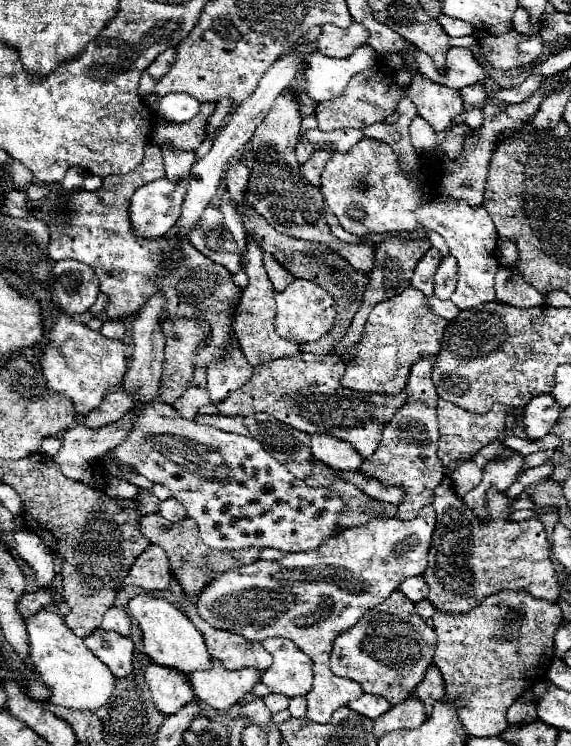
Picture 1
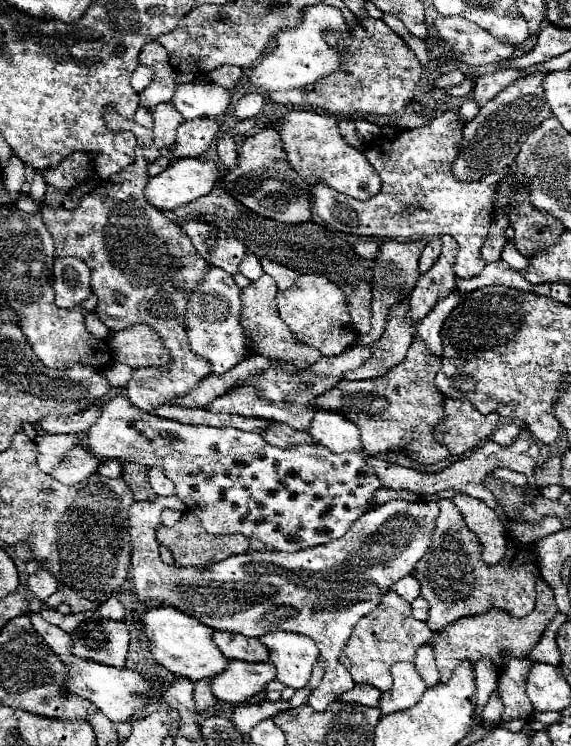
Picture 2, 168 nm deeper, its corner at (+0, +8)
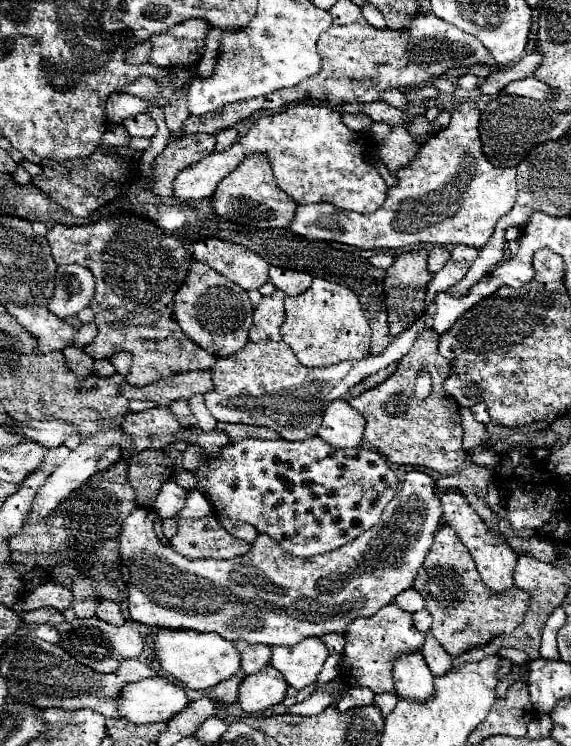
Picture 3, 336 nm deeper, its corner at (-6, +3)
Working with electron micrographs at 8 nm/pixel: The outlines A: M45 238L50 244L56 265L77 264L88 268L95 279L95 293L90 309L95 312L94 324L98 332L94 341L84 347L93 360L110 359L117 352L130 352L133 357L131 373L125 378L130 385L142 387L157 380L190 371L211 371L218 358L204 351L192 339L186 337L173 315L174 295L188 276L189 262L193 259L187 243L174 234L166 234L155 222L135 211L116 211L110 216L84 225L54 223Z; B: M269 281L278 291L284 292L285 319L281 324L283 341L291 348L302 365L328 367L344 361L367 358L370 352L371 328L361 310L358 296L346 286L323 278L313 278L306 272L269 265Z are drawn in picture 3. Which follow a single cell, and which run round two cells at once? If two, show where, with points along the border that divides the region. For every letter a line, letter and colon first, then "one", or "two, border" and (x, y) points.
A: one
B: two, border (313, 278), (308, 287), (301, 293), (291, 296), (286, 295)

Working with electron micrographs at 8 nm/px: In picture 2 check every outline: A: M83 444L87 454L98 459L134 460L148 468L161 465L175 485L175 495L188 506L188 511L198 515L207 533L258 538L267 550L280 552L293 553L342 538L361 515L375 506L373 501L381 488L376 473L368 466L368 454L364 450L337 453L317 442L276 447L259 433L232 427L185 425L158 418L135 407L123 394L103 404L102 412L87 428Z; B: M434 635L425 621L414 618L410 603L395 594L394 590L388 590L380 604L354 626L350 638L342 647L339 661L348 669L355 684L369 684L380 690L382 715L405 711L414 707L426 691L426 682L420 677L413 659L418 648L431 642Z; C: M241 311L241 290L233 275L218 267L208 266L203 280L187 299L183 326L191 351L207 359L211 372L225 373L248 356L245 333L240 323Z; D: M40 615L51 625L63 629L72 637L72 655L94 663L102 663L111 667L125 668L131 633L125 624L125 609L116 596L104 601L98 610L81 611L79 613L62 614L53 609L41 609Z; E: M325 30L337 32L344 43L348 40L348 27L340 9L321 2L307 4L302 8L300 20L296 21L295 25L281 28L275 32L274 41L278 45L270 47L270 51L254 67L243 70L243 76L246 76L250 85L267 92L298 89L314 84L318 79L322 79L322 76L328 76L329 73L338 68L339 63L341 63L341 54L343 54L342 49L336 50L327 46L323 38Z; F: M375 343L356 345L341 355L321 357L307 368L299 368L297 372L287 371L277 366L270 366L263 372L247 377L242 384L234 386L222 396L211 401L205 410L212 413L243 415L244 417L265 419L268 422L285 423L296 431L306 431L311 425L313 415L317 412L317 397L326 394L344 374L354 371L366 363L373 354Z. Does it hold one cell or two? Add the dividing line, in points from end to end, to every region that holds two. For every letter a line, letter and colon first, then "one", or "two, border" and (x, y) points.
A: one
B: two, border (412, 662), (410, 660), (397, 660), (389, 668), (392, 680), (391, 685), (381, 693)
C: one
D: two, border (98, 610), (106, 618), (123, 621)
E: one
F: one

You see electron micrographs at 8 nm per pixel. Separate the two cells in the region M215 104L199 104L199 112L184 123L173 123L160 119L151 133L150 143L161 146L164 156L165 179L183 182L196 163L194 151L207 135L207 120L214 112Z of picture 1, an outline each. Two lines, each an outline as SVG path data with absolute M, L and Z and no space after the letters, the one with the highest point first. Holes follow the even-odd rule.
M199 104L199 112L193 119L184 123L173 123L160 119L151 133L150 143L158 146L169 144L181 151L196 151L207 135L207 120L214 109L215 104Z
M169 144L161 146L164 156L165 179L170 182L183 182L190 175L190 168L196 163L194 152L181 151Z

